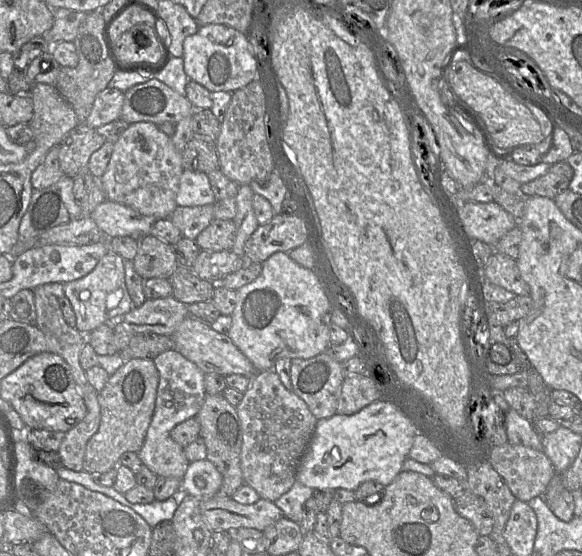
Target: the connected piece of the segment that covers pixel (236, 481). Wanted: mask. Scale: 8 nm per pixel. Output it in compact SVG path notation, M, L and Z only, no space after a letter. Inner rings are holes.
M206 394L195 418L200 424L199 436L203 438L206 446L206 459L212 462L222 475L222 484L216 495L231 497L244 484L241 471L242 430L236 408L222 394Z

